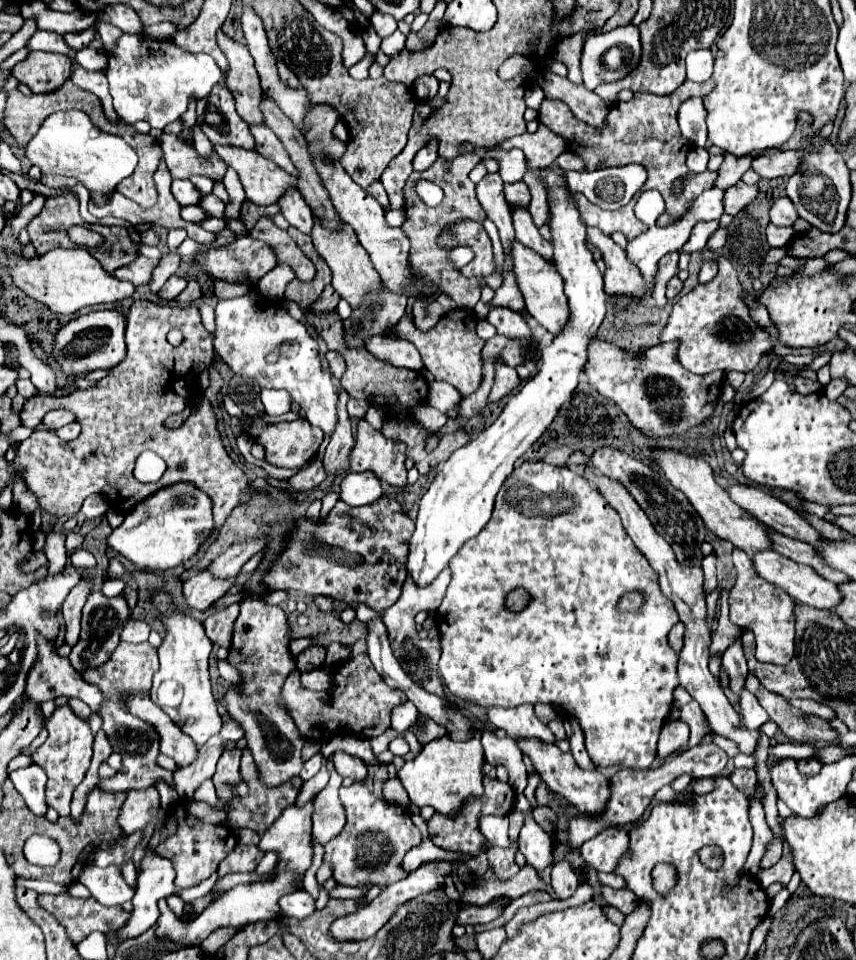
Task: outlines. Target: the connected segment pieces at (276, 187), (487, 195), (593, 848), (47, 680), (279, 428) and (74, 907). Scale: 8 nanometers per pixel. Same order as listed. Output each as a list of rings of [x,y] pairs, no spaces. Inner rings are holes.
[[[214,145],[214,151],[220,159],[226,161],[228,167],[240,175],[246,199],[256,205],[272,205],[288,185],[296,185],[292,175],[256,151],[232,145]]]
[[[488,173],[478,185],[476,185],[476,195],[486,211],[486,217],[498,227],[502,247],[508,249],[508,243],[514,239],[514,227],[512,227],[512,217],[510,217],[510,205],[504,199],[502,193],[502,179],[498,173]]]
[[[604,829],[596,837],[588,839],[580,847],[580,857],[592,865],[596,871],[612,873],[612,867],[616,867],[616,859],[628,849],[628,833],[624,829]]]
[[[44,637],[38,639],[38,657],[32,665],[32,669],[28,671],[28,679],[26,679],[26,695],[36,701],[36,703],[44,703],[44,701],[54,701],[58,697],[78,697],[84,703],[88,703],[92,707],[92,711],[98,711],[98,705],[102,703],[100,691],[96,687],[92,687],[90,683],[86,683],[82,679],[80,673],[76,673],[76,669],[68,663],[66,657],[60,657],[54,643],[46,641]]]
[[[302,417],[290,423],[282,421],[274,425],[254,421],[248,433],[254,435],[256,443],[264,447],[266,461],[284,469],[304,467],[318,453],[324,439],[324,433]]]
[[[42,893],[38,895],[38,903],[44,911],[48,911],[58,919],[58,923],[66,929],[68,937],[74,943],[80,943],[92,931],[102,931],[104,935],[110,935],[116,931],[116,927],[124,927],[130,915],[122,907],[100,905],[94,897],[78,899],[70,897],[68,893],[62,895]]]

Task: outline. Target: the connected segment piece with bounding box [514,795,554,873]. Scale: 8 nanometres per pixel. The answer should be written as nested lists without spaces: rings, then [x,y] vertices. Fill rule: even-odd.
[[[524,795],[516,797],[514,809],[524,813],[524,825],[520,829],[520,853],[526,857],[526,863],[532,865],[538,873],[552,867],[552,837],[534,821],[532,805]]]

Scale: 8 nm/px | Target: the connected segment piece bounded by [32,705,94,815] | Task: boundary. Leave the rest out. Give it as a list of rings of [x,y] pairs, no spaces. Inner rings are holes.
[[[68,705],[56,707],[56,711],[52,713],[52,717],[46,721],[46,729],[48,729],[50,735],[44,741],[44,745],[40,745],[32,753],[32,761],[38,763],[38,765],[42,765],[46,769],[46,775],[48,775],[46,803],[50,807],[54,807],[58,811],[58,815],[70,815],[72,791],[84,779],[84,775],[86,775],[86,771],[90,767],[94,735],[90,731],[90,727],[82,719],[78,719]]]

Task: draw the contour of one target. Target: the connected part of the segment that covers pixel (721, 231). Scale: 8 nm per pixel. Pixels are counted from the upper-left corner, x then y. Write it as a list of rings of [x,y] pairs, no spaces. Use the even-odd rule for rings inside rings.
[[[718,227],[718,229],[710,235],[710,241],[706,243],[706,247],[712,249],[712,251],[718,251],[718,249],[722,249],[722,247],[726,245],[726,237],[728,237],[726,227]]]

